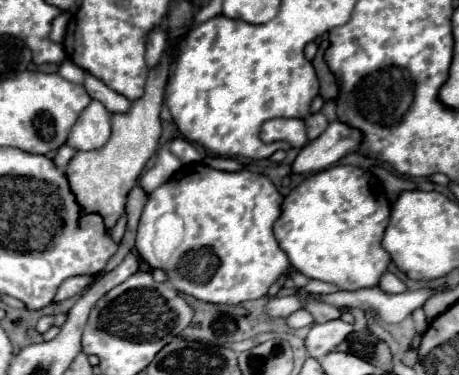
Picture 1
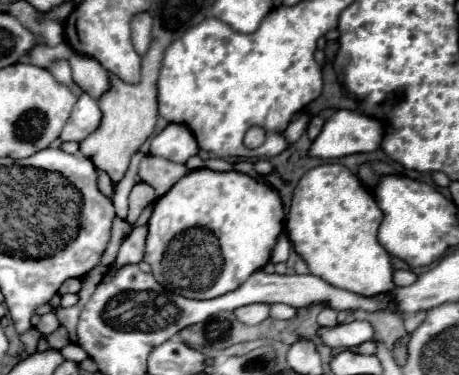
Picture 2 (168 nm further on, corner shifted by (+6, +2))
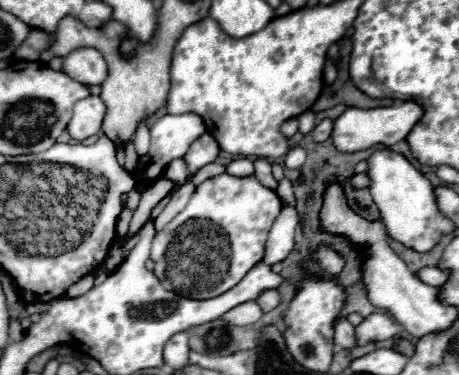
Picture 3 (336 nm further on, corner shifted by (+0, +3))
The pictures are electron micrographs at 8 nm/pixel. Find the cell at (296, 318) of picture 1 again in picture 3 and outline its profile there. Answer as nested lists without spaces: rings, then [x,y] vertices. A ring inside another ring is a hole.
[[[262,291],[258,297],[256,297],[256,303],[262,307],[262,311],[264,313],[268,313],[268,311],[272,311],[278,303],[280,303],[280,295],[278,295],[278,291]]]

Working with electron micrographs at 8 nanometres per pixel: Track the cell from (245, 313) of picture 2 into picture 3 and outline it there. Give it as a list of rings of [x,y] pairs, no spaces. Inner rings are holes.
[[[248,301],[248,303],[240,303],[236,307],[232,307],[232,311],[226,311],[222,315],[224,321],[232,323],[232,325],[252,325],[262,317],[262,309],[258,307],[256,301]]]

